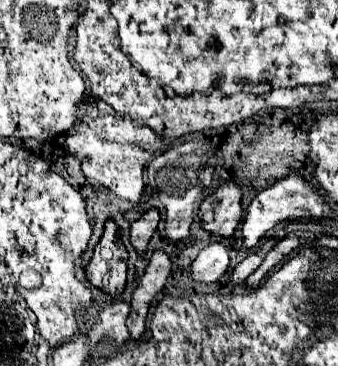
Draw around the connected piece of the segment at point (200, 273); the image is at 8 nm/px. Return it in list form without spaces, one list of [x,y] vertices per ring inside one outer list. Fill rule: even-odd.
[[[211,243],[205,247],[191,265],[191,277],[197,283],[215,283],[229,269],[229,253],[223,243]]]

